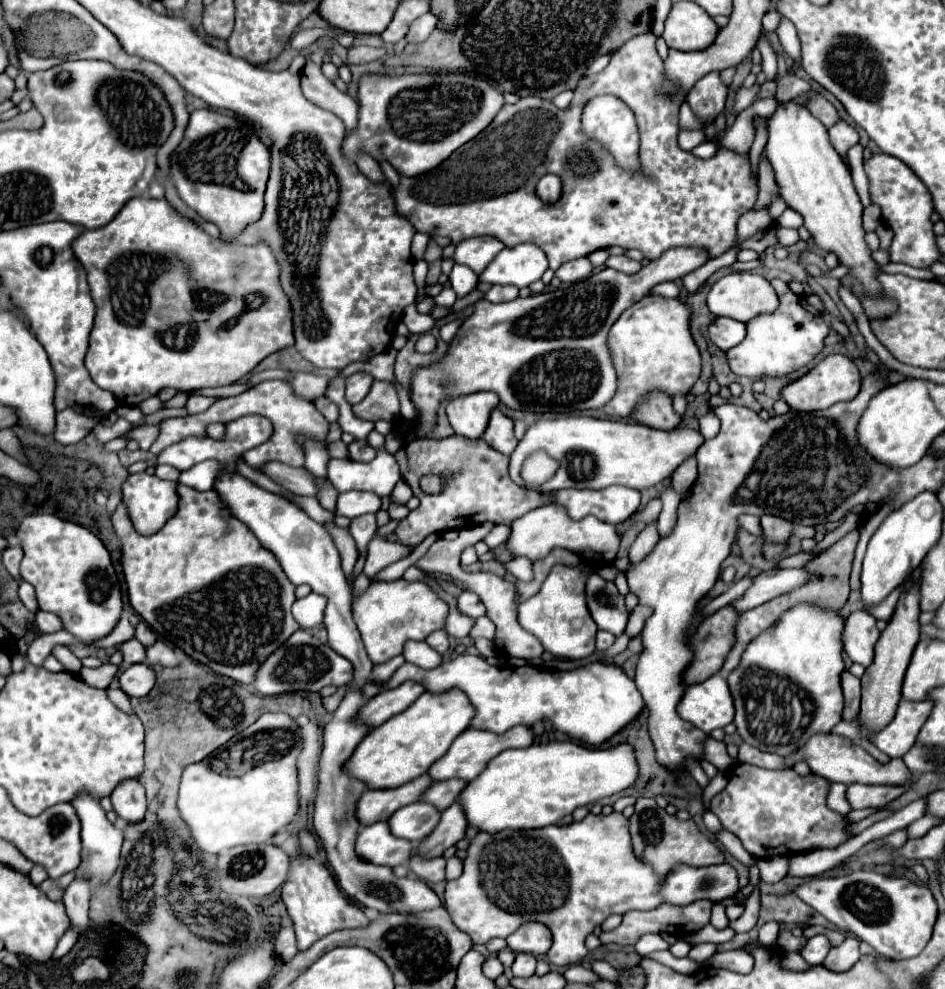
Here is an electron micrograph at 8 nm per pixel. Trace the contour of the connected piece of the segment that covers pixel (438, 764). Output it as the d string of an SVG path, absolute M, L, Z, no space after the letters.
M516 726L512 730L508 730L506 734L494 734L494 732L488 732L488 730L476 730L476 728L468 728L464 730L450 746L450 750L446 752L446 756L442 756L440 760L436 760L432 764L432 768L428 770L430 778L434 782L440 782L440 780L450 780L450 778L462 778L466 782L474 780L484 768L486 764L496 758L500 752L508 750L508 748L526 748L534 742L534 730L528 728L528 726Z

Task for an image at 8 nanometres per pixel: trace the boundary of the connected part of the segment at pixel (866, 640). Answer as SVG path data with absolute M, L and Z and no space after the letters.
M858 610L852 612L844 622L842 648L852 662L858 662L866 668L872 664L878 636L880 632L876 628L876 618L866 610Z

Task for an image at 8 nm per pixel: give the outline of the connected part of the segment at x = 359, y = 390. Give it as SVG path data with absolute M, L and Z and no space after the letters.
M356 372L346 380L346 399L351 405L364 400L372 386L372 376L366 372Z

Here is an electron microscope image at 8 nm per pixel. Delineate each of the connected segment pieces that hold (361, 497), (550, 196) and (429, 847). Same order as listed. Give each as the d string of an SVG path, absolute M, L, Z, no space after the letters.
M342 492L336 502L336 515L346 516L346 518L356 518L368 512L378 512L380 510L380 496L372 492Z
M546 174L546 176L538 182L538 186L536 186L536 194L538 194L538 198L544 200L544 202L554 202L554 200L560 196L560 182L558 182L558 178Z
M456 800L448 810L442 812L442 818L440 818L440 824L436 826L436 830L428 838L424 838L424 842L418 844L418 852L424 858L442 856L442 852L446 848L454 846L458 840L462 840L466 836L466 828L468 828L468 822L466 822L464 810L462 810L460 802Z

